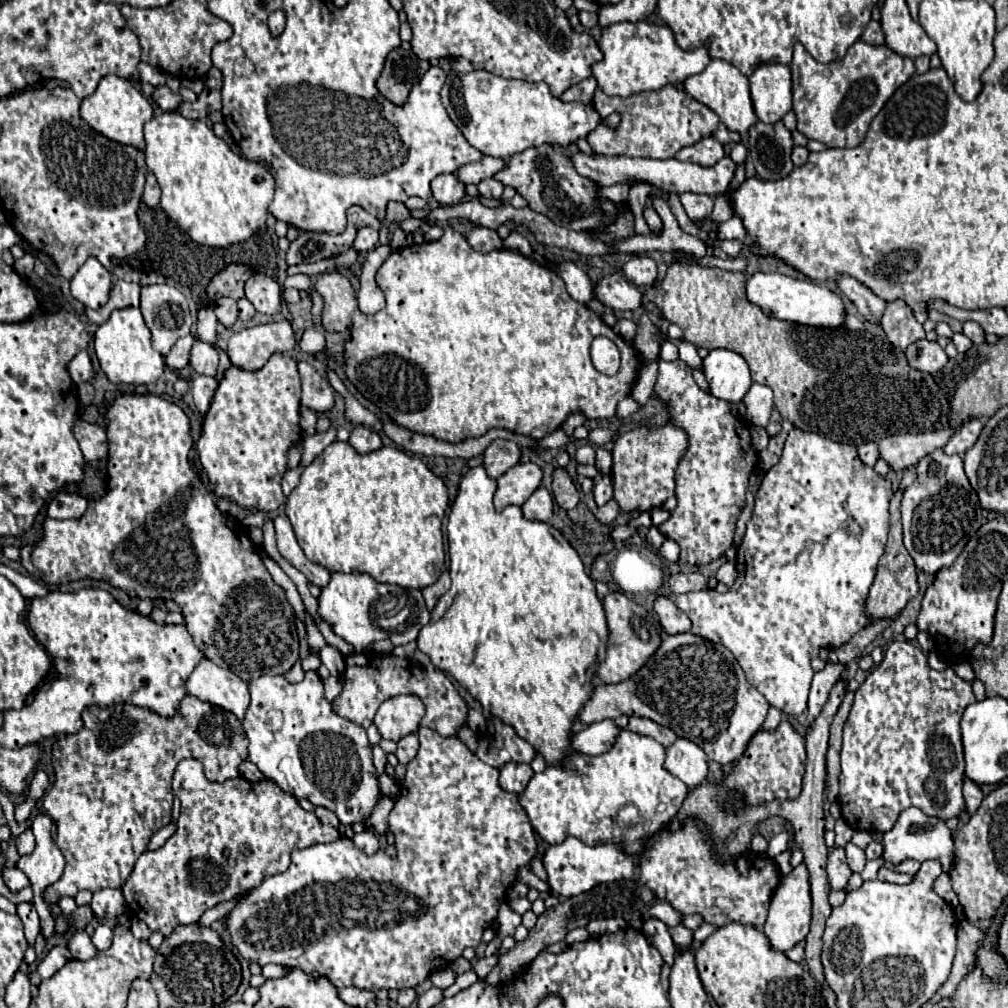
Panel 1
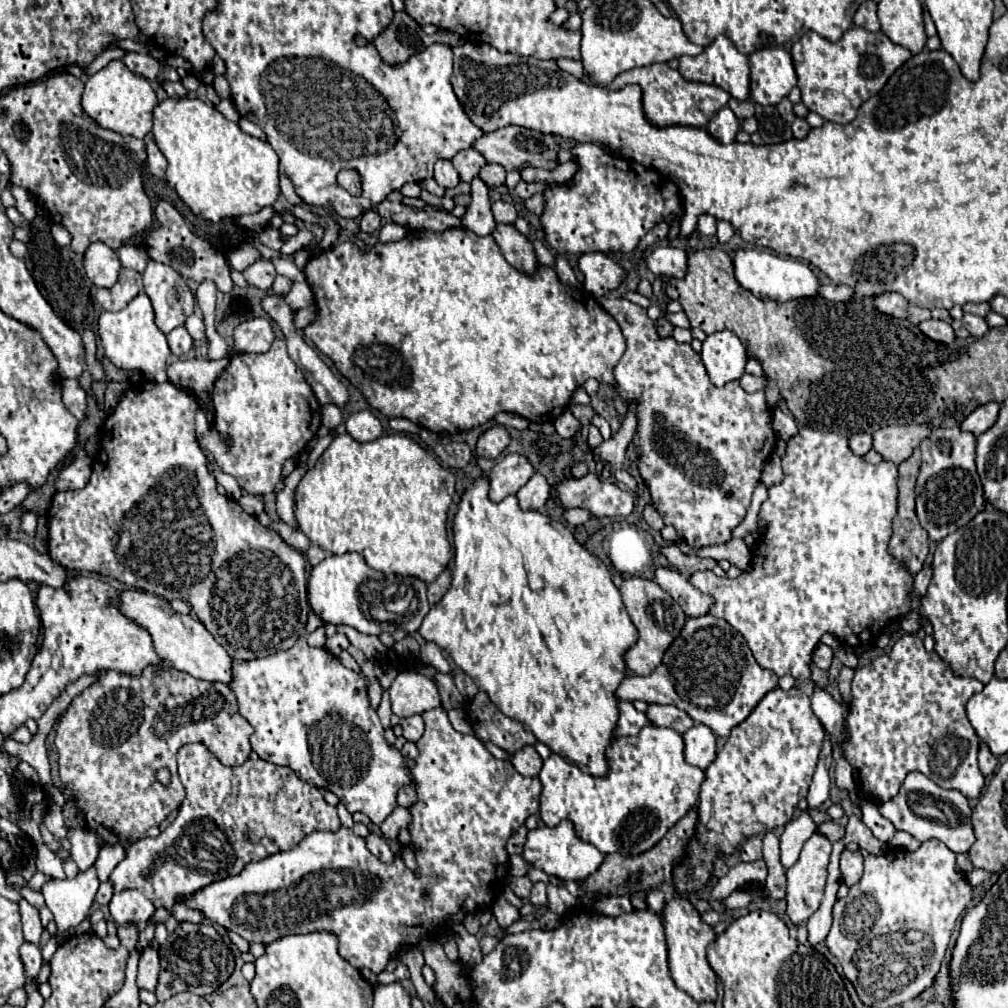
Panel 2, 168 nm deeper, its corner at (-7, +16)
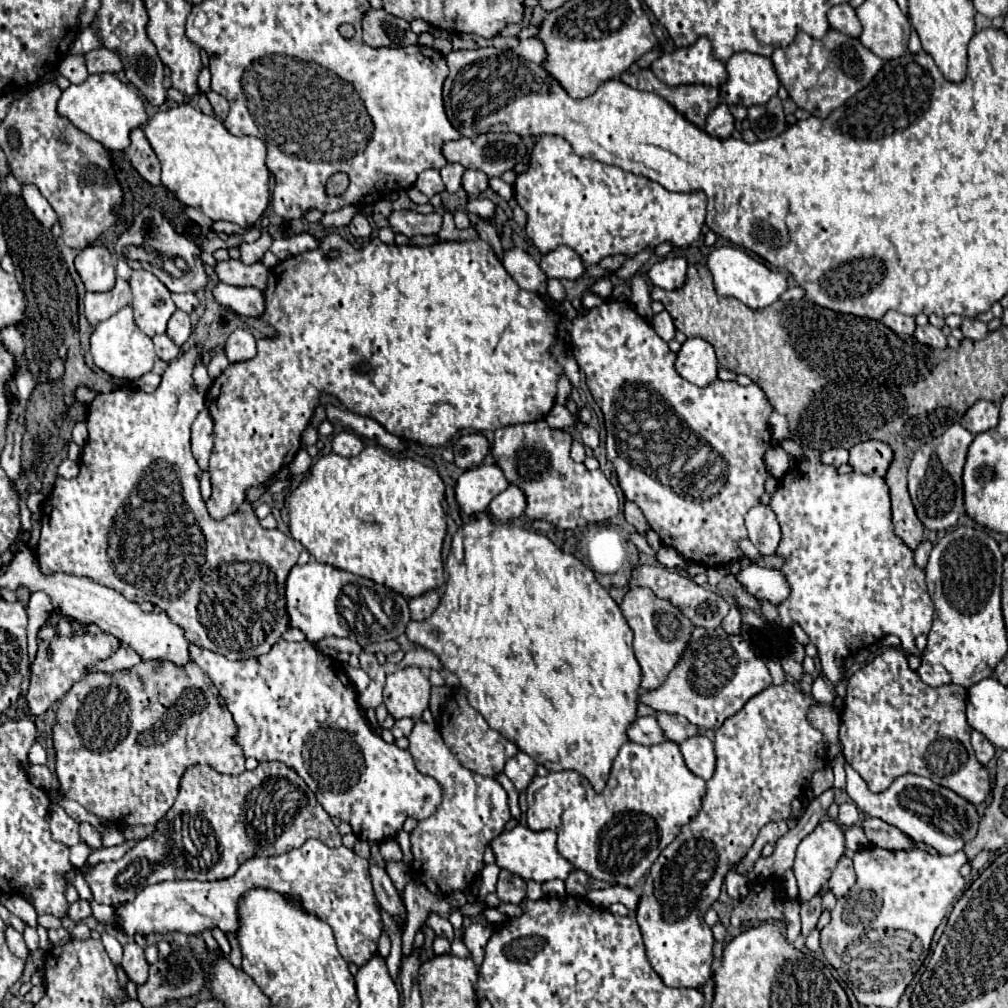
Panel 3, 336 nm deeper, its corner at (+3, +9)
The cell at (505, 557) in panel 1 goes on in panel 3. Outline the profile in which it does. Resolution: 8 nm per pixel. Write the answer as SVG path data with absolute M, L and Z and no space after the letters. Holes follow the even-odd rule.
M482 513L476 519L458 527L458 531L452 537L452 549L450 549L450 557L445 562L445 571L447 574L446 586L444 595L440 599L440 605L428 619L408 623L408 629L406 629L408 639L420 647L434 651L434 655L442 661L444 669L452 671L460 679L460 685L466 689L468 703L486 719L486 723L492 729L500 731L506 739L516 743L520 751L528 753L538 765L544 765L548 771L560 771L560 769L562 771L564 769L578 771L580 775L584 775L590 781L590 785L598 793L602 793L602 789L606 787L606 779L610 775L612 759L618 755L618 749L626 741L626 739L622 739L622 735L626 733L630 719L636 719L638 689L640 689L640 679L642 679L640 665L632 653L632 631L630 631L624 615L620 613L620 607L616 605L616 601L596 581L592 569L584 567L582 561L576 559L574 555L560 551L546 535L532 531L532 529L528 531L518 525L498 525L496 527L490 513L488 515ZM446 643L456 645L456 649L458 649L456 655L444 653Z

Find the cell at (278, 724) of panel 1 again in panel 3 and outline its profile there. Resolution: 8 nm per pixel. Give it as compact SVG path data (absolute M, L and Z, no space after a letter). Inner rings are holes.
M278 641L268 655L248 661L230 661L224 655L214 655L212 651L194 645L190 645L190 655L192 661L212 679L216 689L220 689L220 695L238 725L236 741L242 745L244 755L254 757L258 763L280 761L294 769L314 791L326 813L340 821L348 821L358 839L372 843L386 841L394 831L398 831L398 827L402 827L406 817L420 821L436 811L442 801L438 783L416 771L408 751L386 743L370 729L358 705L358 693L338 659L326 657L306 641Z

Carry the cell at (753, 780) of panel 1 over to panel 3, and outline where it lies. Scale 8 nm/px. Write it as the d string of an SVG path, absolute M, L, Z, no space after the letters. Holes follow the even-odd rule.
M786 681L782 685L770 685L762 693L754 695L742 711L726 719L726 723L716 729L714 751L716 751L716 771L710 781L706 781L706 793L702 795L702 807L696 817L680 829L674 841L660 853L646 875L644 893L636 911L638 925L642 929L644 945L652 969L660 975L666 987L700 989L712 979L712 931L704 923L702 913L718 899L724 877L730 865L738 863L746 851L756 841L760 829L770 821L780 821L790 817L790 803L810 783L816 769L826 765L826 749L822 747L822 735L806 723L806 711L810 707L812 695L802 693L794 683Z

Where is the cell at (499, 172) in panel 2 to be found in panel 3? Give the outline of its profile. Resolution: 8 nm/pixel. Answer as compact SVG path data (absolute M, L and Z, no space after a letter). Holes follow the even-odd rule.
M466 171L462 177L462 187L470 197L478 197L488 189L488 181L490 177L482 171Z

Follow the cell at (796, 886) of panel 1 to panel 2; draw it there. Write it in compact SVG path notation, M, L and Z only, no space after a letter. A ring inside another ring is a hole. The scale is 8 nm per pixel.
M814 832L802 852L800 852L800 858L798 862L786 870L786 878L788 878L788 898L786 898L786 904L788 904L788 910L786 914L790 916L790 920L794 924L800 924L800 922L806 922L820 906L820 900L822 900L822 894L824 894L824 886L826 886L826 876L828 876L828 860L830 860L830 852L832 852L832 842L824 836L824 834L818 834Z

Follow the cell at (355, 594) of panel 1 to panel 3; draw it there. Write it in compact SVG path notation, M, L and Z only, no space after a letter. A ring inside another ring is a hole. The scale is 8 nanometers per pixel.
M318 561L296 565L290 571L286 581L286 609L290 625L300 629L312 645L318 645L320 639L330 635L348 637L362 647L384 643L404 635L406 625L410 623L408 599L404 595L378 585L372 579Z

